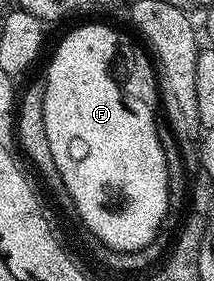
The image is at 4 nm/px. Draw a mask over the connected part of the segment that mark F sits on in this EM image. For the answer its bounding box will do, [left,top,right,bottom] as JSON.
[44,25,171,253]

